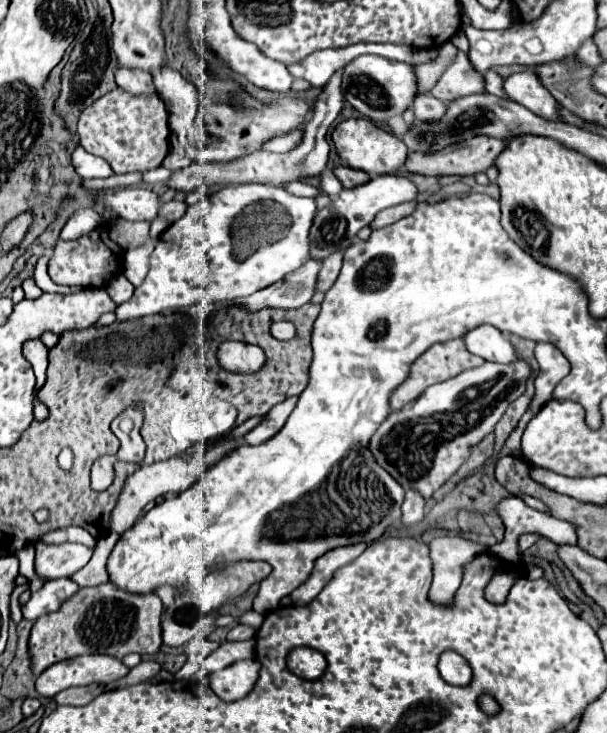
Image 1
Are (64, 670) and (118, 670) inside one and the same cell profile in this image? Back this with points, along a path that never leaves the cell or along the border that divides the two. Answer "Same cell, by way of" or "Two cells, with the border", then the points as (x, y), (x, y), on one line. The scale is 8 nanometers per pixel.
Same cell, by way of (76, 661)

